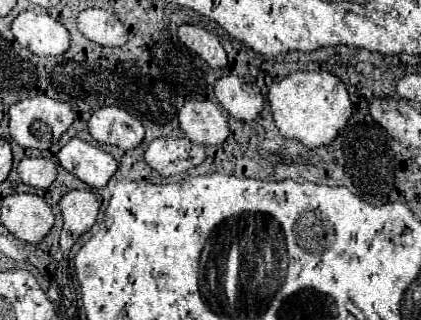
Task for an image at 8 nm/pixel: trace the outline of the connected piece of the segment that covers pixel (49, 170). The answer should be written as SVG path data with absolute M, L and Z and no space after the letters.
M23 158L17 166L17 172L27 186L41 190L47 190L57 178L57 166L49 158Z

